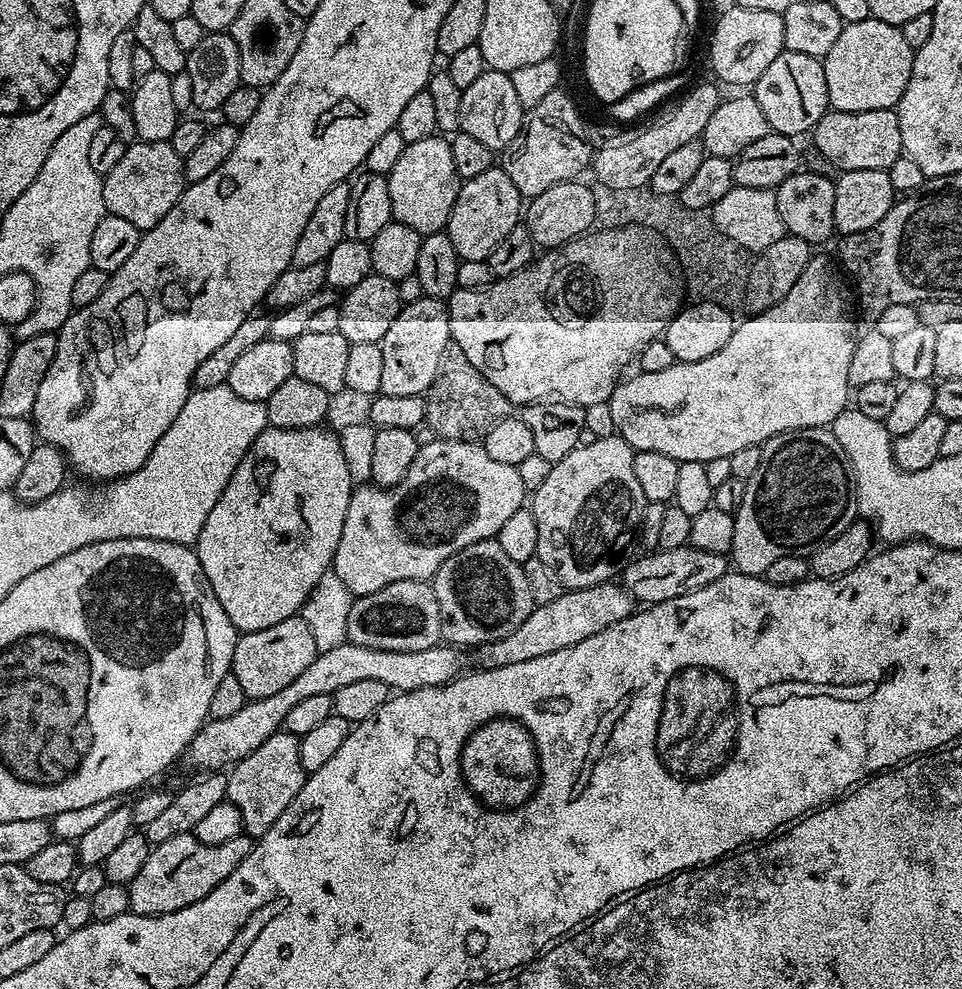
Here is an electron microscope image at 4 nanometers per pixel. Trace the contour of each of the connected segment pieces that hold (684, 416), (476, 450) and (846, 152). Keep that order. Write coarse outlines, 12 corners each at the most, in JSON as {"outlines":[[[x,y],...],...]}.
{"outlines":[[[820,254],[702,362],[621,379],[636,452],[707,464],[850,404],[858,339]],[[434,438],[353,487],[331,571],[431,581],[525,504],[516,465]],[[895,108],[829,110],[810,133],[840,172],[904,152]]]}

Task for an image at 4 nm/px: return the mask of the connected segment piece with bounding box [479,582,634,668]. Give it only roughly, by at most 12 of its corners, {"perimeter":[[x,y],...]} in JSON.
{"perimeter":[[619,583],[536,604],[479,649],[489,668],[566,650],[631,616]]}

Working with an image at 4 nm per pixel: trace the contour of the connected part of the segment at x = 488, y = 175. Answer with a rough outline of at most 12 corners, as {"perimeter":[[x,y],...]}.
{"perimeter":[[493,166],[461,183],[446,231],[487,260],[521,220],[518,186]]}

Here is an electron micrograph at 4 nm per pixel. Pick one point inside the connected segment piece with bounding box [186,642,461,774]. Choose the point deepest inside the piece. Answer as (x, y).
(219, 744)

